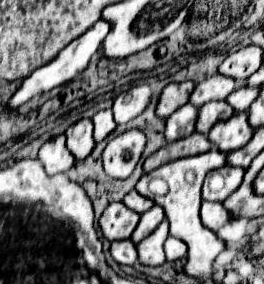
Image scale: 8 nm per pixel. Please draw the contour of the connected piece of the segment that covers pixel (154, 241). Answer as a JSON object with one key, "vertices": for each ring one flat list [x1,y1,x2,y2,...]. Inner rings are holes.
{"vertices":[[163,220,157,230,153,230,153,234,149,234,145,240,141,240,137,244,137,252,139,252,139,262,145,266,159,266,165,262,165,254,163,254,163,242,169,236,169,222]]}

